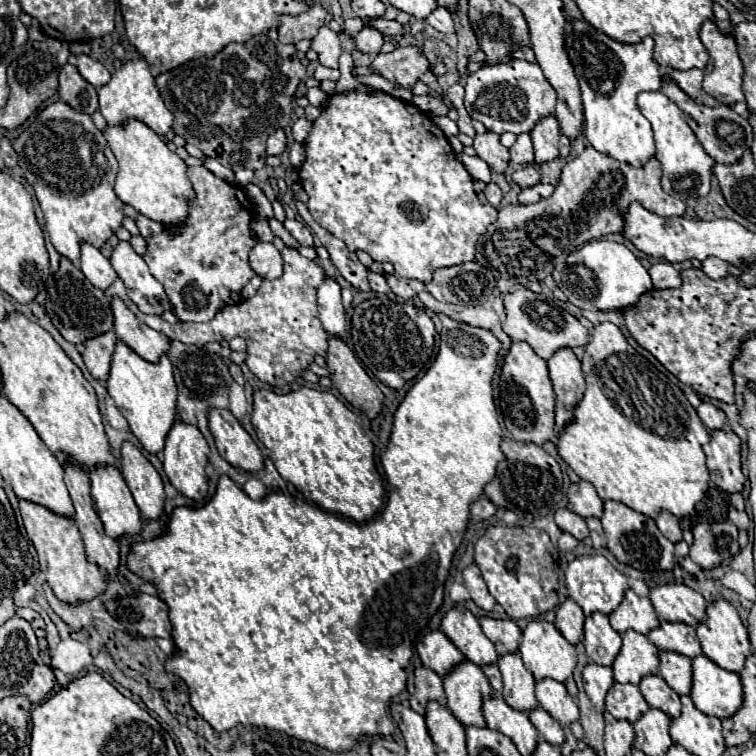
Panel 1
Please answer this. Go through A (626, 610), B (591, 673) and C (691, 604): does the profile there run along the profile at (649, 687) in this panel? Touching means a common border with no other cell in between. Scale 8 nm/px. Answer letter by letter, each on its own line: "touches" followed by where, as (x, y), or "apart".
A: apart
B: apart
C: apart

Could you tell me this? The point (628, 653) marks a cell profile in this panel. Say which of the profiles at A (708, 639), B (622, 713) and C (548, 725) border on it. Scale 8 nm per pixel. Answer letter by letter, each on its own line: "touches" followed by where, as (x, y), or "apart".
A: apart
B: touches (626, 682)
C: apart

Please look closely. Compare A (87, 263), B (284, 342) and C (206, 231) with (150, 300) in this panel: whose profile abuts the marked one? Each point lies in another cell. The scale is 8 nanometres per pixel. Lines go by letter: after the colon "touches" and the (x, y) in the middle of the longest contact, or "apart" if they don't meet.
A: touches (113, 267)
B: touches (133, 301)
C: touches (158, 281)

